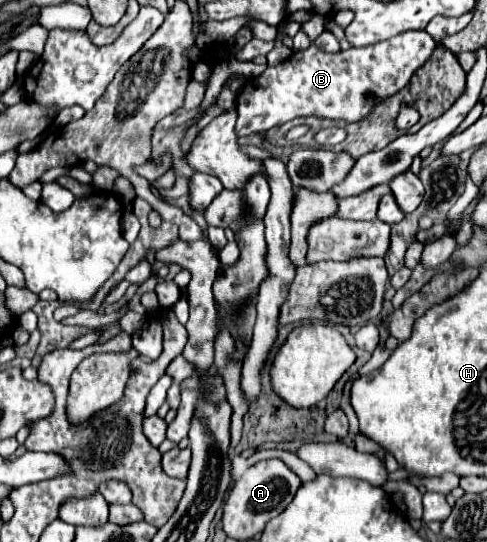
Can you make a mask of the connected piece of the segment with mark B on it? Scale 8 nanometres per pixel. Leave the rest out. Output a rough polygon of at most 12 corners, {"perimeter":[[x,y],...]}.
{"perimeter":[[435,40],[313,44],[245,80],[237,136],[297,116],[357,122],[399,92]]}

